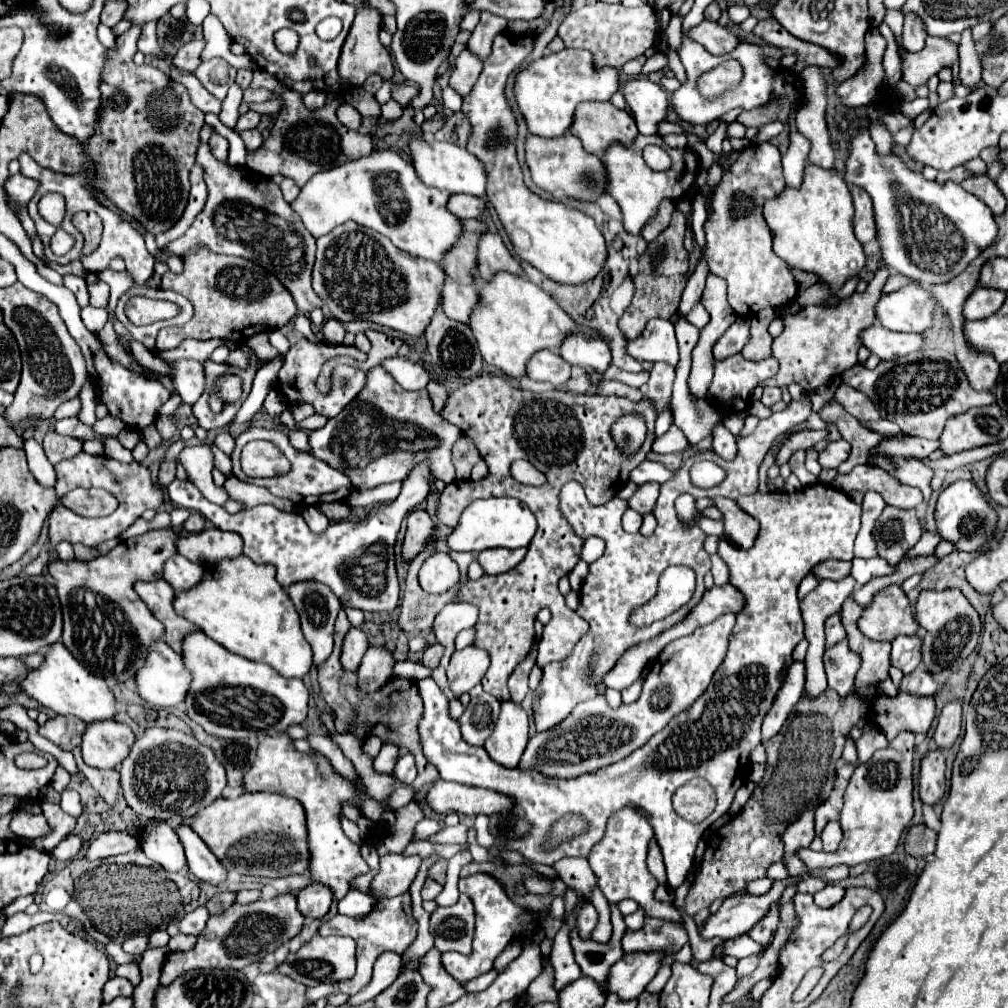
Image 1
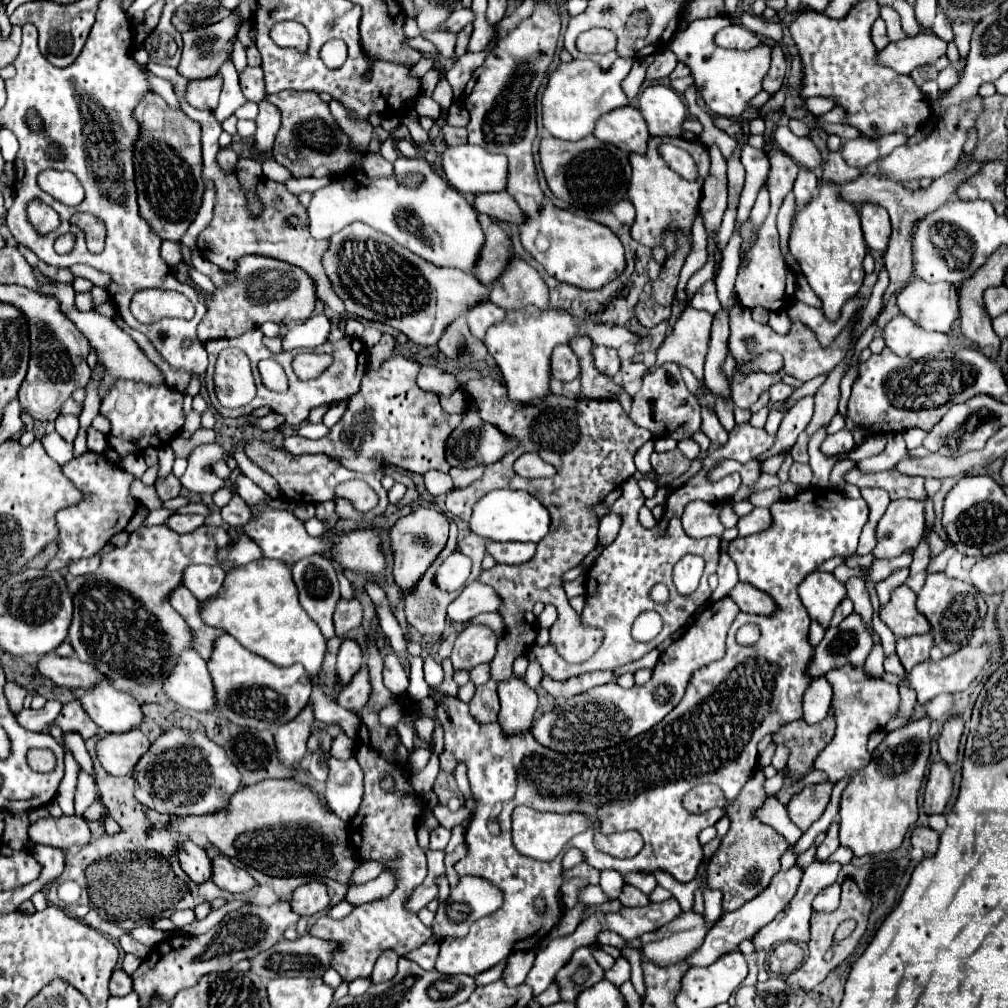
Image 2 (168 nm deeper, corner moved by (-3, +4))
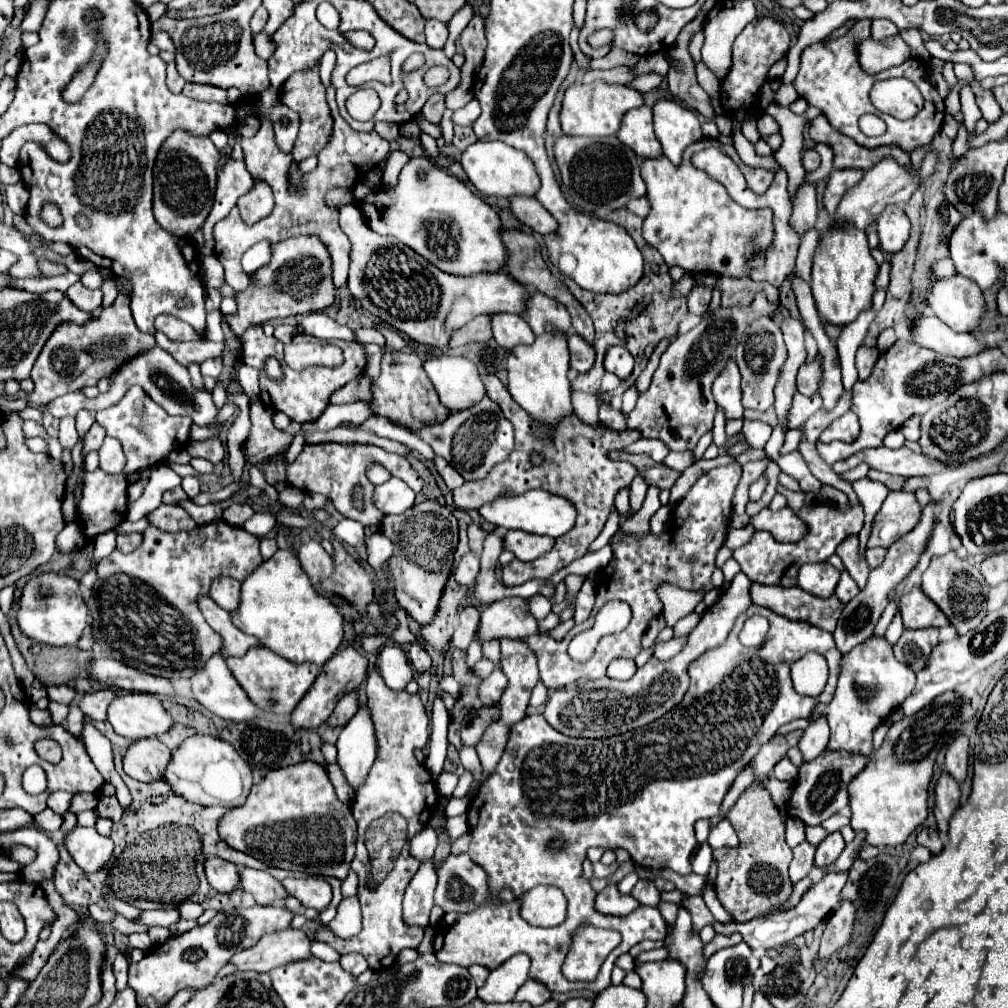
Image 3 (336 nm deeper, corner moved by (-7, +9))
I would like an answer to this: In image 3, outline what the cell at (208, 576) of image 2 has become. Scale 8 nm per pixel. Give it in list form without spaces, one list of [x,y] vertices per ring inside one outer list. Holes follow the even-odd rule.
[[[224,577],[224,579],[216,579],[212,583],[212,589],[210,589],[210,597],[222,607],[226,609],[228,613],[234,613],[240,605],[240,581],[236,579],[230,579],[230,577]]]

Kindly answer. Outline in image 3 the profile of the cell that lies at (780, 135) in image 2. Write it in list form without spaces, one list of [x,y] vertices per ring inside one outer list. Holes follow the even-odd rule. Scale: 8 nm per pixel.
[[[814,149],[806,150],[802,156],[802,165],[806,172],[816,170],[820,165],[821,159]]]

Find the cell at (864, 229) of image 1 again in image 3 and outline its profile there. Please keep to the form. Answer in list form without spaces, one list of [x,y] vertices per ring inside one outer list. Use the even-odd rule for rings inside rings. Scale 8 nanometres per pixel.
[[[890,205],[876,221],[876,229],[880,235],[880,249],[886,253],[898,253],[908,237],[910,237],[910,221],[902,207]]]

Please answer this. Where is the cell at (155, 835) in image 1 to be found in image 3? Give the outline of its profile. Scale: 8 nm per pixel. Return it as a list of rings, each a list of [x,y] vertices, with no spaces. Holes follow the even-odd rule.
[[[210,857],[206,859],[206,877],[208,883],[218,891],[218,893],[232,893],[240,887],[240,871],[236,865],[220,859],[220,857]]]

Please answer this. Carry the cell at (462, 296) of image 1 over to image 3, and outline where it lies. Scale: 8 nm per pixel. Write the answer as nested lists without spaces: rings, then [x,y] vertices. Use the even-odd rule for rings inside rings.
[[[510,313],[492,315],[492,333],[496,343],[506,351],[512,351],[518,345],[530,345],[536,339],[530,325],[522,317]]]

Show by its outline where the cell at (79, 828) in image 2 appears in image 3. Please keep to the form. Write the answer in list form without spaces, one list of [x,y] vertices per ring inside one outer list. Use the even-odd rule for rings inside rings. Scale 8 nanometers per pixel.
[[[76,827],[68,839],[64,841],[68,853],[72,859],[88,873],[96,873],[100,869],[106,869],[112,853],[114,853],[114,841],[110,837],[98,835],[94,827]]]

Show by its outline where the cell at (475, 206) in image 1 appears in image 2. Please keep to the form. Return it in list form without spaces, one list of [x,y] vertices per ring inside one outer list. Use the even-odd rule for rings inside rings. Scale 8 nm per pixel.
[[[492,192],[492,194],[476,194],[472,202],[478,214],[488,214],[490,218],[504,222],[522,222],[522,212],[516,206],[514,198],[508,192]]]

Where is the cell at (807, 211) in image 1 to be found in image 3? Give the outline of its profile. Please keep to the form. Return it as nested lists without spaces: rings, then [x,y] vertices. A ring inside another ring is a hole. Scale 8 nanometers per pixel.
[[[826,229],[820,233],[820,243],[812,263],[810,287],[816,309],[818,313],[822,313],[822,319],[826,323],[844,327],[856,321],[862,311],[870,309],[876,277],[878,263],[870,255],[866,233],[860,233],[860,229],[840,229],[840,233],[832,233],[832,229]]]

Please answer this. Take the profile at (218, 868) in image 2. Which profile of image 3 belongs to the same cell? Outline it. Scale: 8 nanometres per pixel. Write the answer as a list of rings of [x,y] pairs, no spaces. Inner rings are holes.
[[[242,869],[240,879],[242,879],[242,889],[252,893],[258,905],[270,905],[274,901],[284,901],[288,897],[282,883],[266,871]]]

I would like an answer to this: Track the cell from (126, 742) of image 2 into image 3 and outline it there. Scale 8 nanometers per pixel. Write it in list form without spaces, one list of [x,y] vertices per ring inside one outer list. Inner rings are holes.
[[[144,739],[132,743],[124,753],[124,771],[138,781],[162,781],[172,759],[172,751],[160,739]]]

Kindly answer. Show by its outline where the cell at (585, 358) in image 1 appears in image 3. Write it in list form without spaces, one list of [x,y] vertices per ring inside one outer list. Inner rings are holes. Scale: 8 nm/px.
[[[616,345],[616,347],[610,347],[608,353],[606,353],[606,359],[604,359],[604,367],[608,373],[614,373],[618,379],[628,379],[630,373],[632,373],[632,367],[634,367],[634,357],[628,353],[626,347],[622,345]]]

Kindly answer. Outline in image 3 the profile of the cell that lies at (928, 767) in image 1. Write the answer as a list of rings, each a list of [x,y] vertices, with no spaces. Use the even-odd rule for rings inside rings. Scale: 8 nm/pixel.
[[[942,773],[936,785],[936,807],[934,807],[938,829],[942,833],[948,831],[948,821],[958,807],[960,807],[960,785],[948,773]]]

